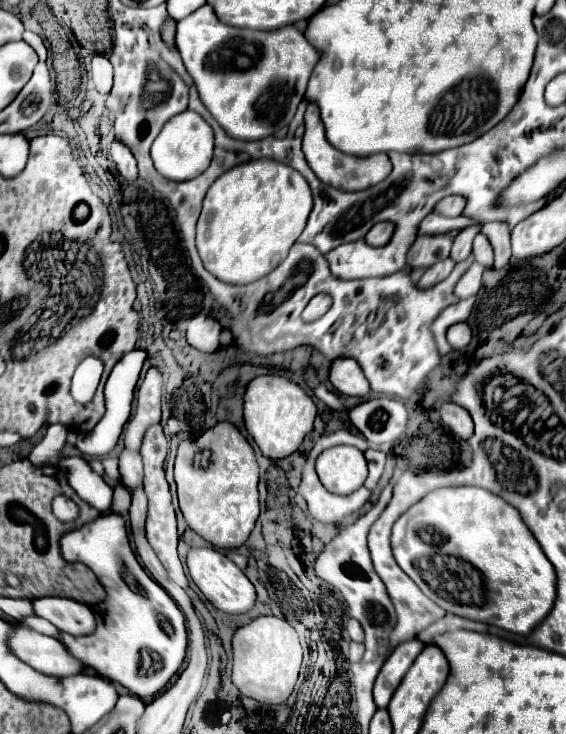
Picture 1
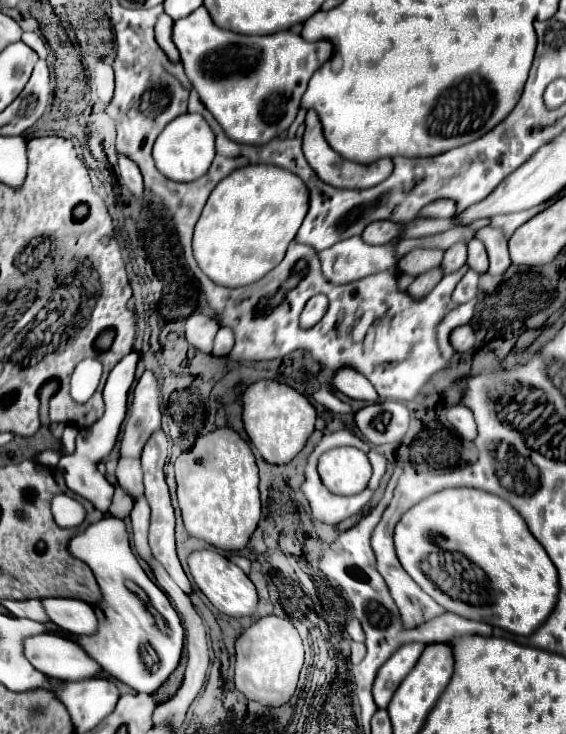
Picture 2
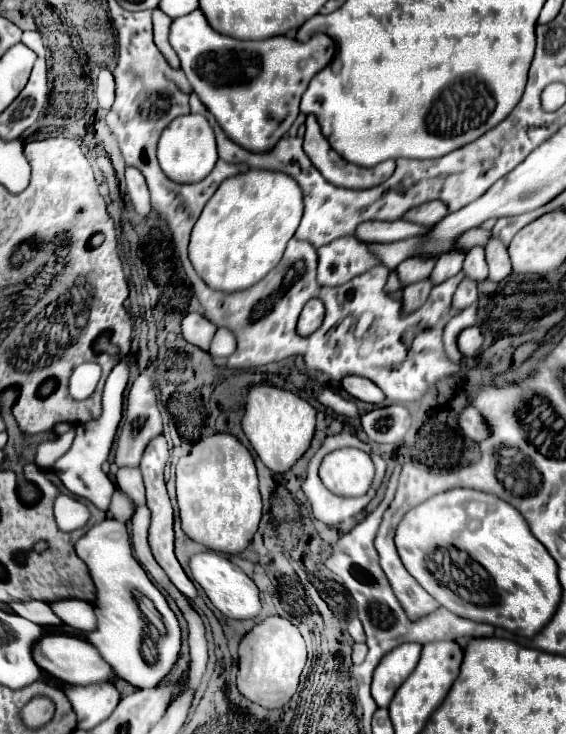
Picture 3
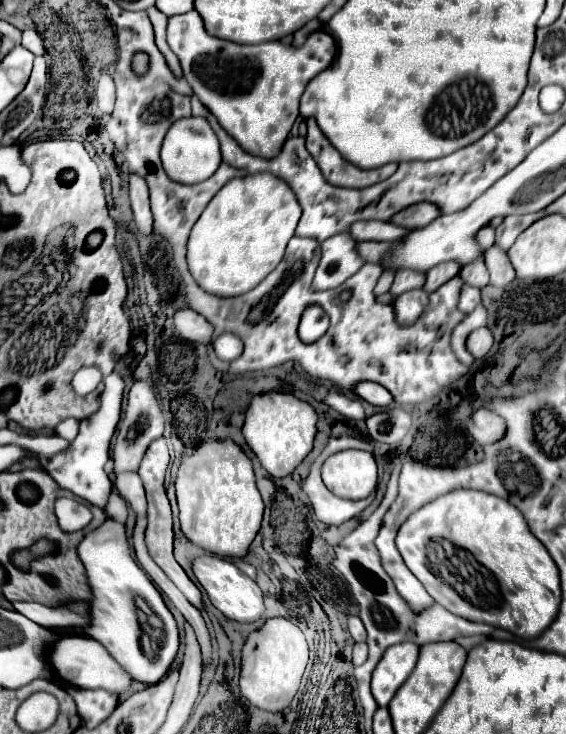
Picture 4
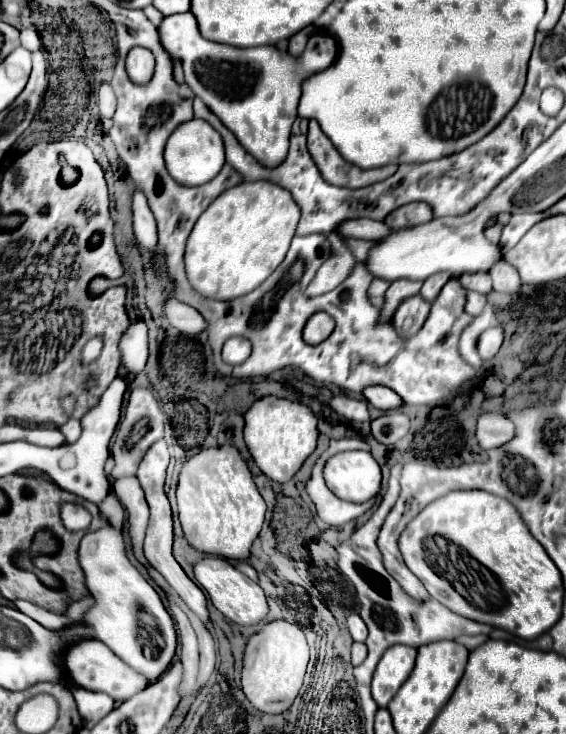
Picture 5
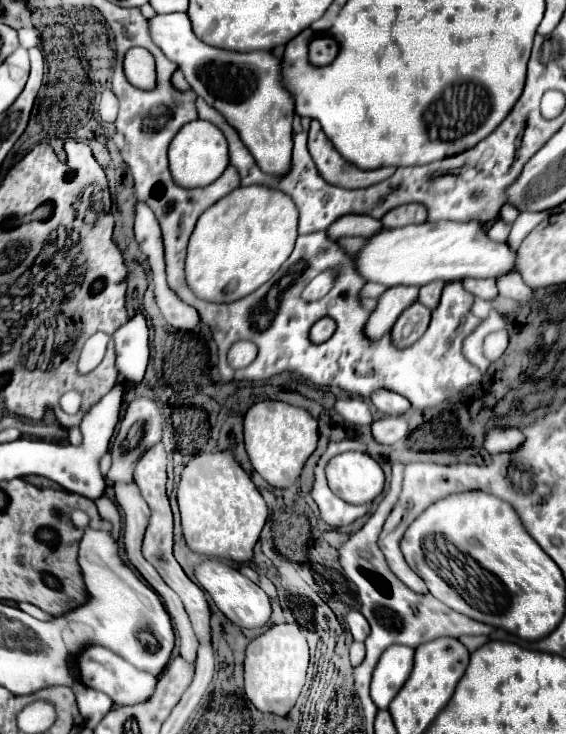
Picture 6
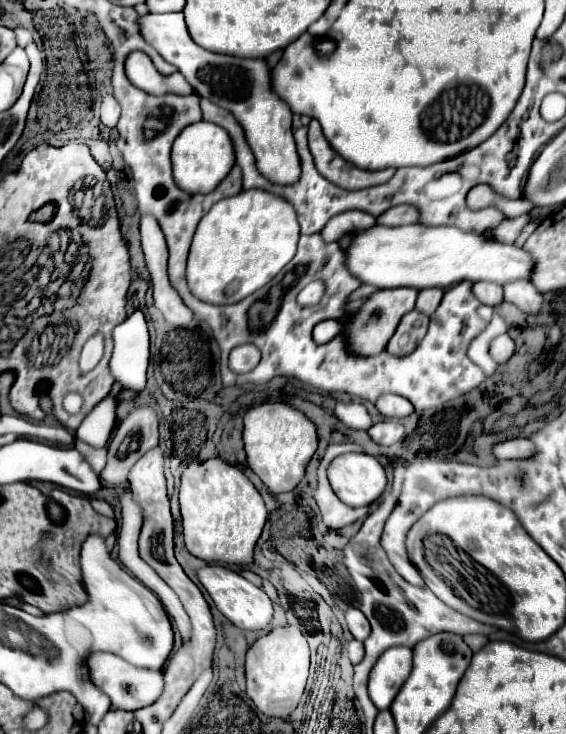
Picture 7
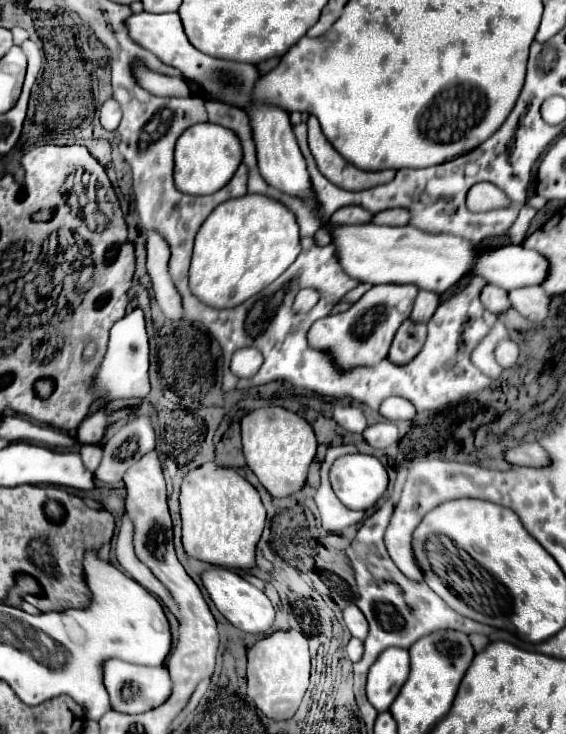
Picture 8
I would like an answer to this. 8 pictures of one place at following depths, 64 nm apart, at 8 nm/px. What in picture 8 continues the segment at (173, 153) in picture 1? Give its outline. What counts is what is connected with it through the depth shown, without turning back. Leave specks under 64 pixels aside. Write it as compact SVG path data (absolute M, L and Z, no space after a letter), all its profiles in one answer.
M212 122L190 126L176 142L174 182L184 194L214 194L224 188L242 164L242 144L234 132Z

